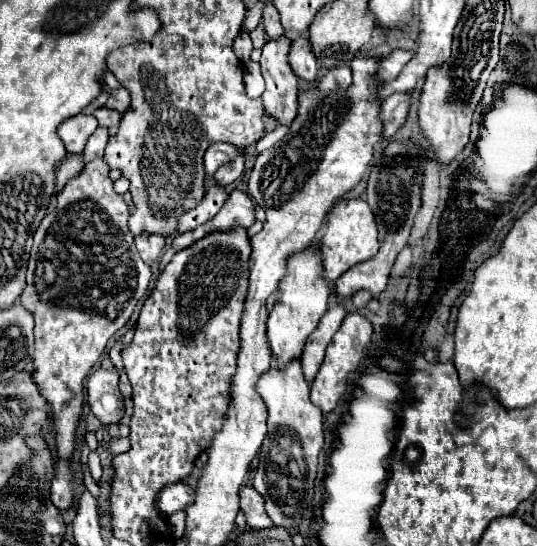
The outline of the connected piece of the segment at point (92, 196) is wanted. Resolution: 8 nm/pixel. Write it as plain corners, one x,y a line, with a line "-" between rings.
98,157
96,161
88,161
80,177
72,179
64,191
58,195
52,211
46,213
40,227
34,233
34,245
30,253
30,265
26,275
26,289
20,297
22,305
32,311
36,319
34,335
36,335
36,353
34,353
34,371
32,379
36,381
40,395
50,405
50,419
54,423
56,451
58,459
54,463
54,477
50,487
50,501
60,509
70,509
74,501
74,477
70,471
70,459
74,453
74,437
76,427
82,415
82,389
84,379
90,369
96,365
100,355
104,353
108,341
128,323
136,303
144,297
150,287
152,269
146,265
136,247
134,237
128,229
128,205
120,193
114,191
114,183
108,177
108,163

